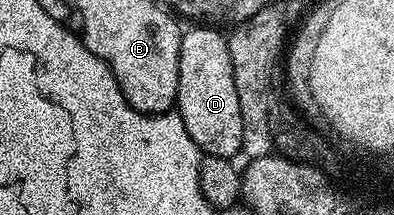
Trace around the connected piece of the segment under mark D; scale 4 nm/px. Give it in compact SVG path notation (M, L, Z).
M192 27L180 37L180 64L178 65L178 93L175 110L186 129L189 140L198 145L205 156L231 160L242 152L242 112L238 107L237 90L234 81L238 78L232 68L232 54L228 48L227 38L219 35L212 27Z

